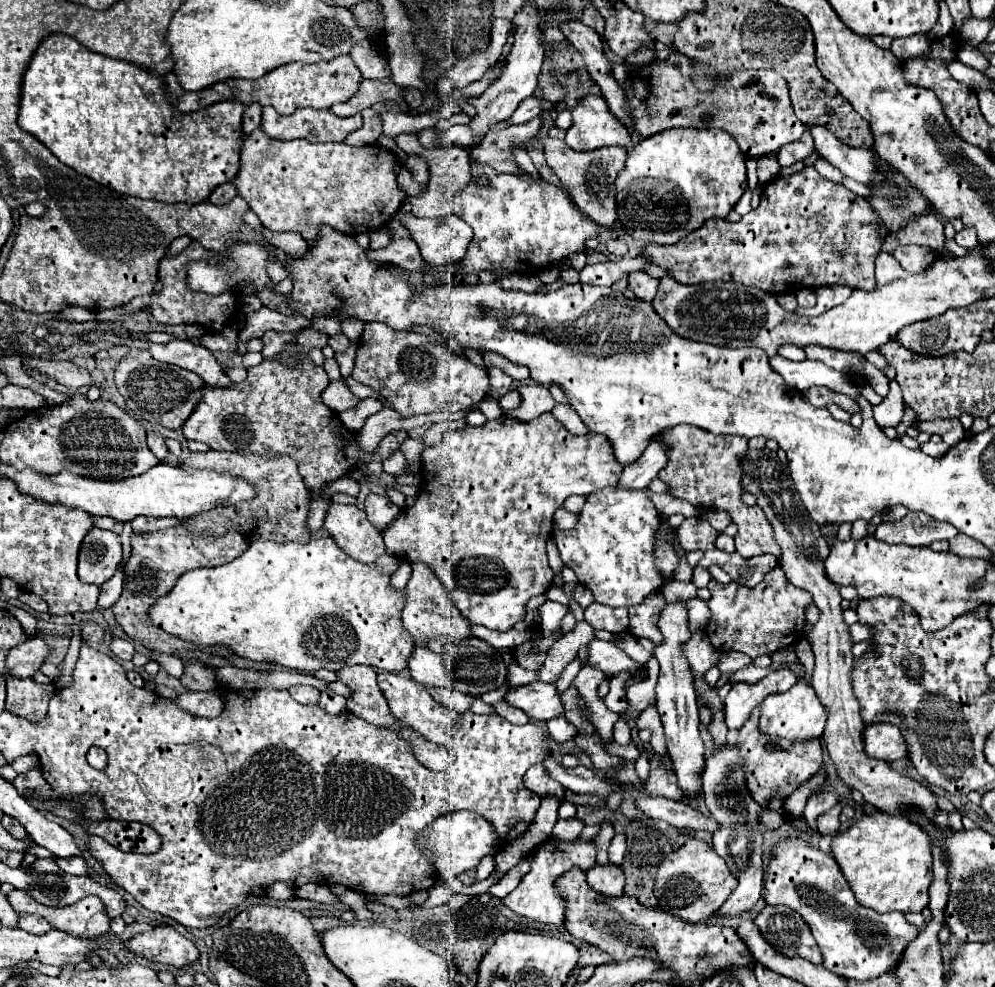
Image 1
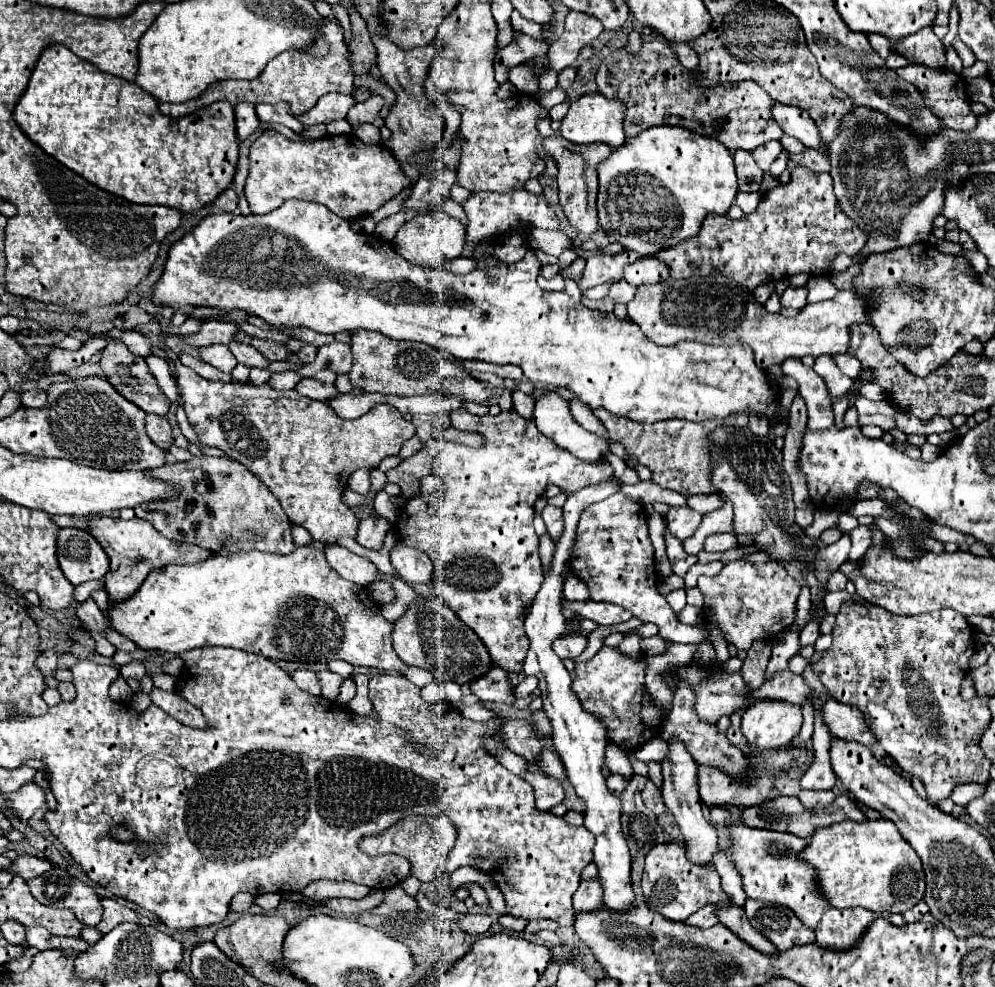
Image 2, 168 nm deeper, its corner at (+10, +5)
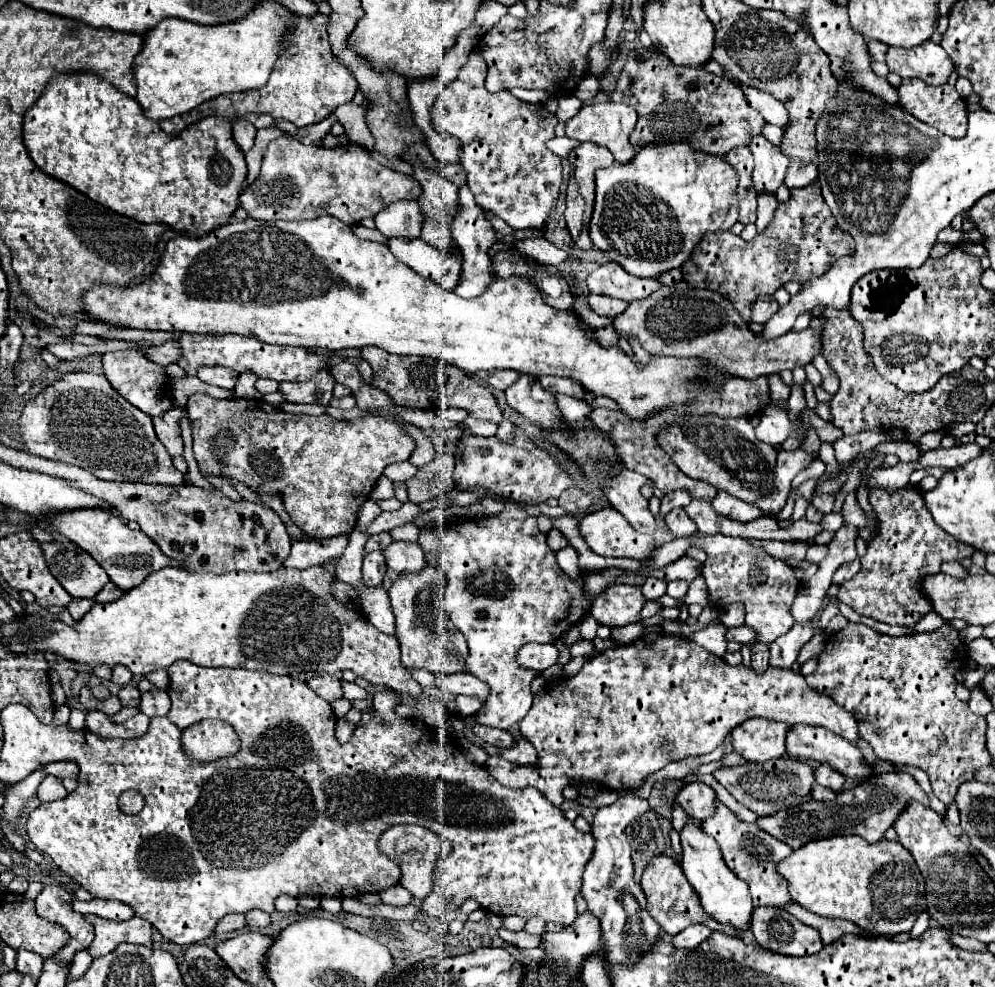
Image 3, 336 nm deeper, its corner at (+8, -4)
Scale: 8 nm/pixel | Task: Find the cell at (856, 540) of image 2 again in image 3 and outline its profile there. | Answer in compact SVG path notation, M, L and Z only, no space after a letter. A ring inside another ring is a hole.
M855 559L853 563L845 563L845 565L841 565L841 567L835 571L835 575L833 575L833 583L835 583L835 585L841 585L843 581L851 579L857 571L859 571L859 561L857 561L857 559Z

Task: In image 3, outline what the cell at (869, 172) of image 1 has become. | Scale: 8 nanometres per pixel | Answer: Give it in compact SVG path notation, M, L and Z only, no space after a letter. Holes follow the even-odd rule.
M735 81L735 83L741 87L747 103L755 111L759 111L767 123L779 125L781 129L787 127L787 109L783 107L783 103L779 103L779 99L775 99L771 93L765 93L761 89L751 87L751 85L745 85L741 81Z

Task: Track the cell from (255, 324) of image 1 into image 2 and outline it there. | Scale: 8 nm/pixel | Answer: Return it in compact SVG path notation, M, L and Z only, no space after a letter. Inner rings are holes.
M207 320L203 322L201 330L193 336L187 336L185 342L191 346L209 346L209 344L229 344L235 336L237 326L233 322L221 320Z

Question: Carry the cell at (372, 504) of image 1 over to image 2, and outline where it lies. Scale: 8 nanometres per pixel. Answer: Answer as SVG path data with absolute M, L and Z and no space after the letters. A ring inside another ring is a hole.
M367 514L361 518L359 532L357 532L357 542L365 548L379 550L383 546L385 534L391 530L391 522L379 514Z

